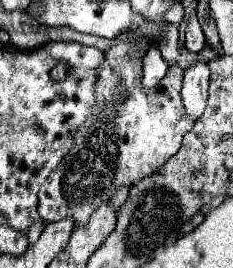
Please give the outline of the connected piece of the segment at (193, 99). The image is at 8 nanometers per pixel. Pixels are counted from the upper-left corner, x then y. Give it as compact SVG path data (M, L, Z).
M196 62L184 72L180 94L186 108L186 118L196 122L204 114L206 100L208 100L208 64L206 62Z

